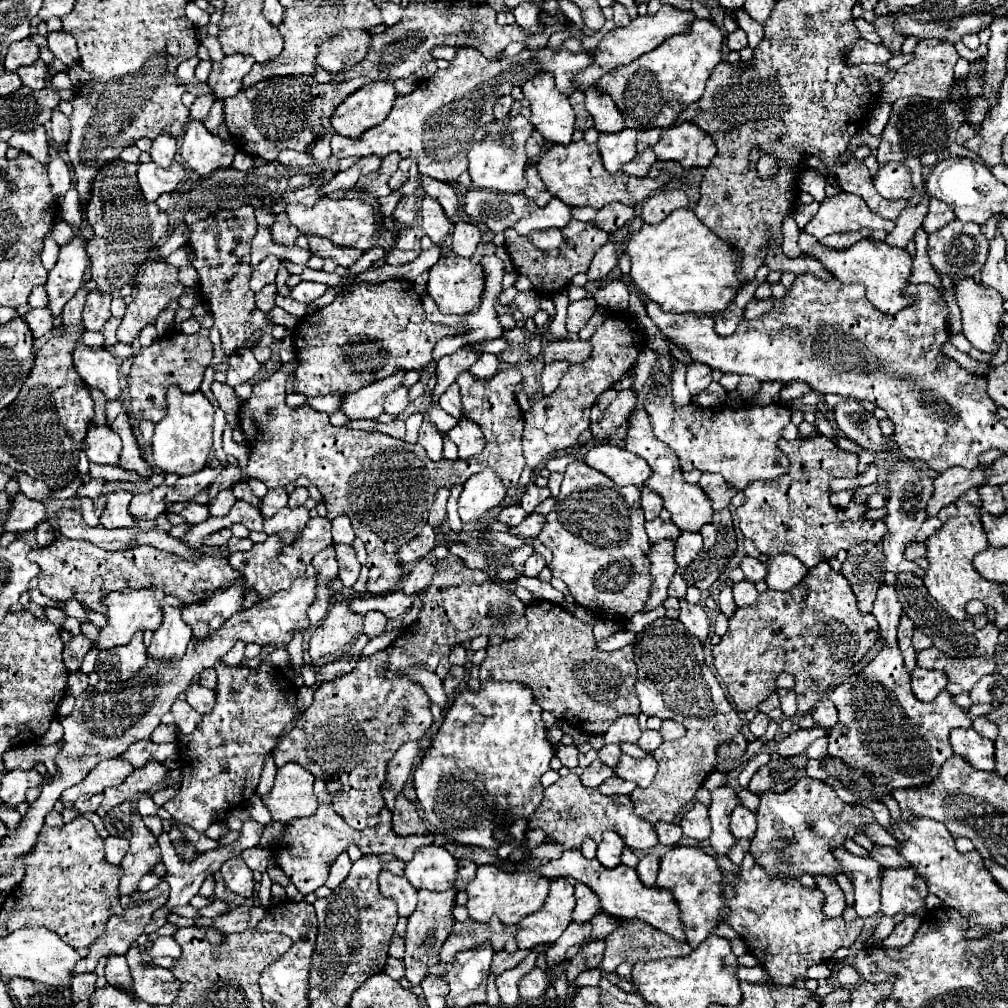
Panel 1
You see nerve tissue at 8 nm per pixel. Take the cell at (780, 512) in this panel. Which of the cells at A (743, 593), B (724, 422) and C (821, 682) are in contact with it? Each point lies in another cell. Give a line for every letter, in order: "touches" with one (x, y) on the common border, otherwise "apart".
A: apart
B: touches (780, 475)
C: touches (818, 563)

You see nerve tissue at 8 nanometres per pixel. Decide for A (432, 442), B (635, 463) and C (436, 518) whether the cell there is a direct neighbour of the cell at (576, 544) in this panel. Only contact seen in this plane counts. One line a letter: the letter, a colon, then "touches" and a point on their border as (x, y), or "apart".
A: apart
B: touches (608, 477)
C: apart

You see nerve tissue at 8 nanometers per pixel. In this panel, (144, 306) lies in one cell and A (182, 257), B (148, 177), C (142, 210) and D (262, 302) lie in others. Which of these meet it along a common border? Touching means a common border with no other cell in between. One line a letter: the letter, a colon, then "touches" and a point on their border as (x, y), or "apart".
A: touches (171, 264)
B: apart
C: touches (141, 270)
D: apart

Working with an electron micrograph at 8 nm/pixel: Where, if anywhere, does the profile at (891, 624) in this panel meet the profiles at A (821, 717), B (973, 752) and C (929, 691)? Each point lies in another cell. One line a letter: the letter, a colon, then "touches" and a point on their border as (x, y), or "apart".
A: touches (837, 712)
B: touches (950, 731)
C: touches (918, 697)

